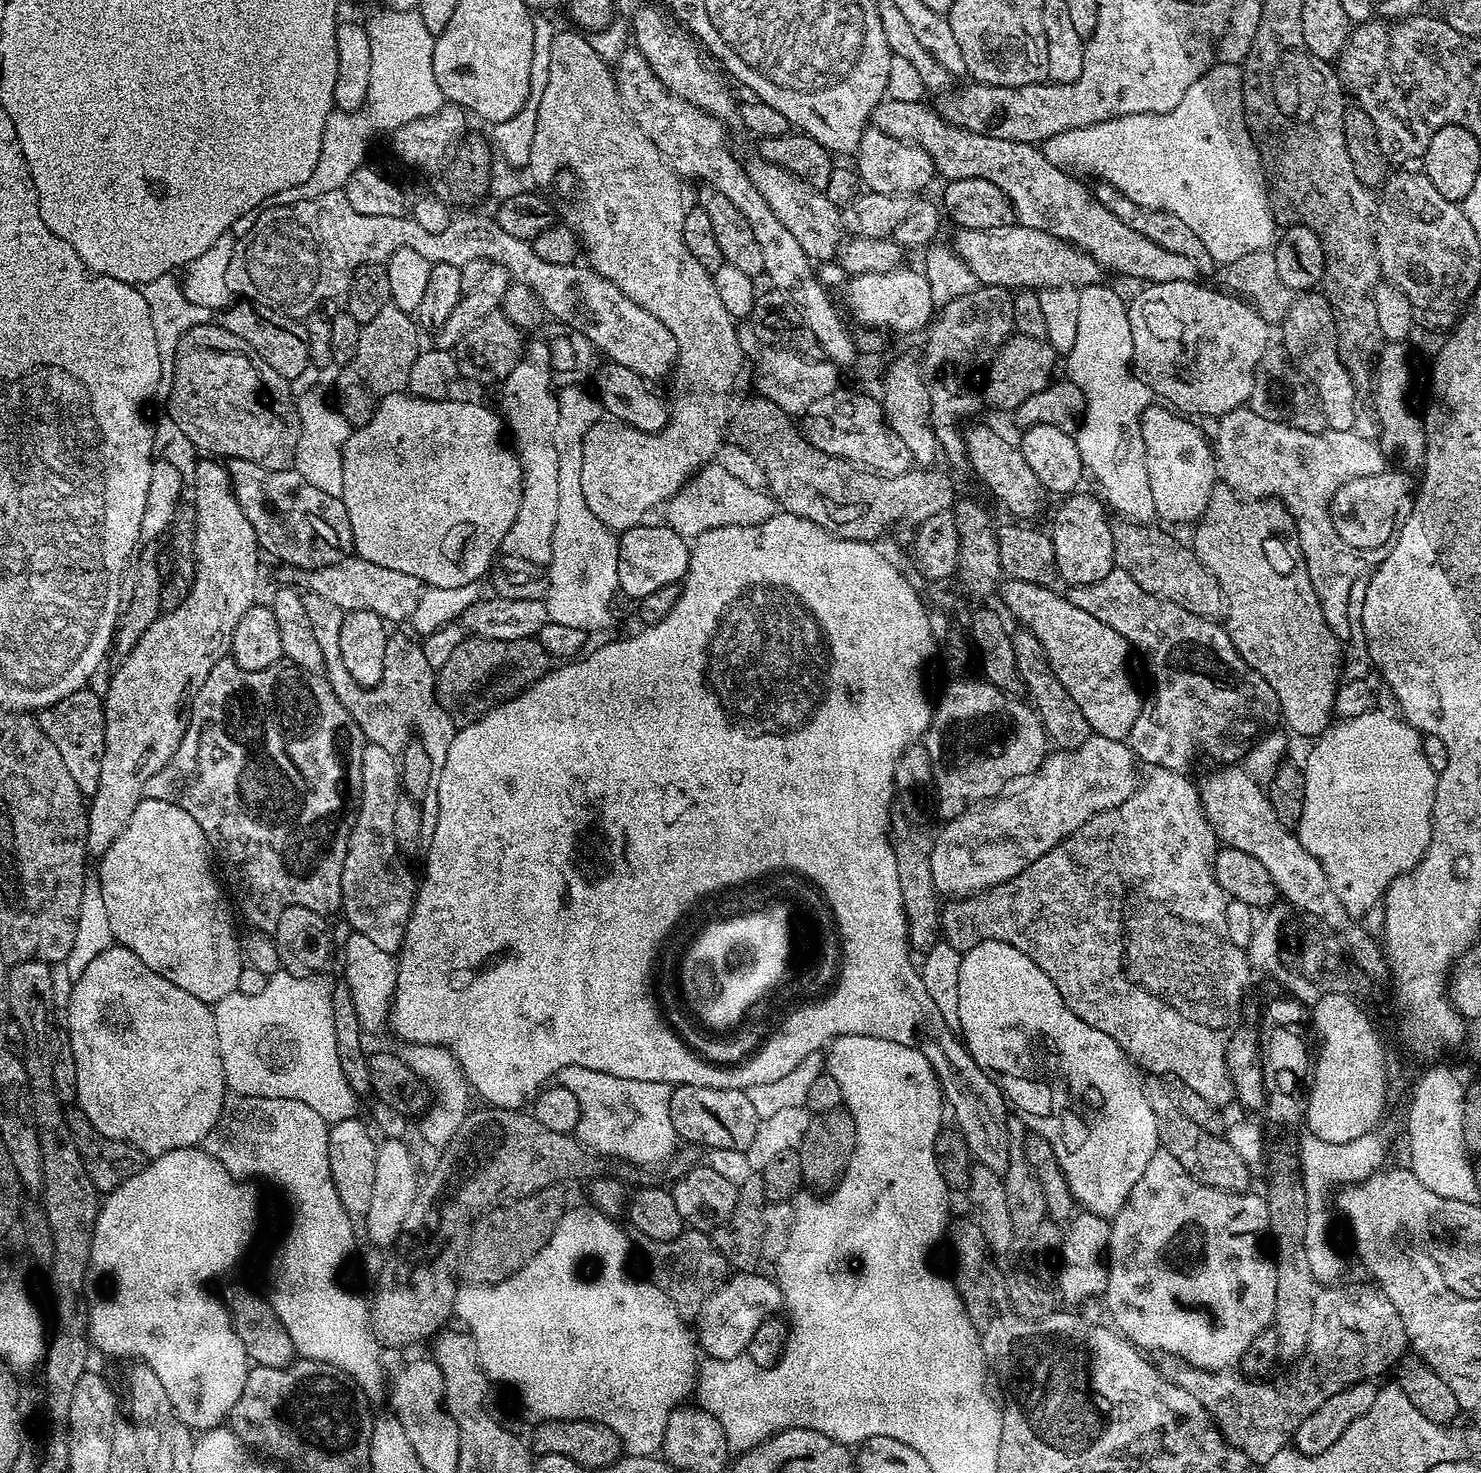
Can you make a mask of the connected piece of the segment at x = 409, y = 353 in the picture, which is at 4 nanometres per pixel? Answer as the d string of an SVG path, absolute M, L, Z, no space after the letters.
M393 303L386 305L375 318L362 325L354 358L350 358L350 362L343 365L336 376L334 404L348 419L349 425L359 426L370 422L382 398L407 389L410 370L422 349L419 334L417 321Z

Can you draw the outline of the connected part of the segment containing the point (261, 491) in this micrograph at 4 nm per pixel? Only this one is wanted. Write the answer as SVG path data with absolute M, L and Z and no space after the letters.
M228 460L226 467L232 479L242 514L254 526L257 545L284 564L315 570L349 559L353 555L350 518L341 497L325 494L318 486L310 486L295 470L275 472L245 460Z

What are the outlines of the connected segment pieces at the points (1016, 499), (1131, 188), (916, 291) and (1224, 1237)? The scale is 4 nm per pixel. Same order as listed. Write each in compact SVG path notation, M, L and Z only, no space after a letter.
M984 424L974 425L968 433L965 431L962 441L963 451L968 452L968 460L972 463L977 478L1004 503L1006 511L1013 512L1016 515L1013 517L1020 522L1031 521L1031 516L1039 514L1046 499L1044 487L1013 441L1011 444L1002 433L995 432Z
M1216 62L1204 72L1178 106L1162 114L1130 114L1117 120L1103 120L1085 128L1070 128L1043 141L1044 157L1063 172L1080 178L1097 176L1097 181L1114 186L1120 195L1130 198L1139 208L1169 212L1182 218L1217 265L1233 262L1242 254L1271 249L1278 236L1278 225L1268 201L1268 186L1260 151L1252 140L1244 117L1244 73L1236 62Z
M920 270L913 272L883 272L882 274L862 274L851 281L848 288L848 302L852 312L858 319L872 330L893 328L896 332L919 333L920 316L929 321L933 319L934 307L930 296L930 282L920 284L925 273Z
M1163 1146L1157 1147L1156 1153L1146 1162L1146 1170L1142 1170L1142 1178L1130 1190L1128 1201L1119 1214L1111 1217L1112 1233L1108 1239L1106 1263L1108 1266L1108 1289L1102 1297L1103 1303L1108 1303L1108 1312L1112 1315L1111 1323L1115 1331L1123 1336L1130 1344L1145 1353L1165 1352L1168 1356L1177 1356L1185 1360L1185 1365L1193 1368L1203 1368L1210 1372L1222 1372L1237 1367L1246 1354L1246 1346L1258 1338L1258 1334L1269 1331L1274 1324L1274 1294L1276 1293L1276 1265L1264 1253L1260 1245L1260 1235L1268 1232L1268 1201L1263 1195L1255 1196L1255 1191L1224 1192L1221 1188L1211 1188L1200 1184L1184 1168L1184 1164L1167 1152Z

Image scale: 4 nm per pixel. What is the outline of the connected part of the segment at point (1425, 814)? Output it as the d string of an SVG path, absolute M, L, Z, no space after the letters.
M1373 710L1358 714L1357 717L1341 719L1333 723L1326 731L1318 737L1316 744L1308 752L1308 761L1303 761L1304 770L1304 805L1302 806L1302 818L1298 825L1298 835L1304 849L1312 855L1322 866L1338 902L1342 902L1344 909L1349 916L1359 918L1364 916L1372 907L1381 903L1382 897L1388 884L1396 876L1401 876L1403 872L1409 872L1415 864L1423 857L1428 848L1428 843L1432 841L1432 811L1436 801L1436 781L1438 779L1437 769L1432 769L1432 764L1428 761L1428 756L1424 753L1425 737L1417 732L1407 720L1399 715L1387 716L1381 710Z

